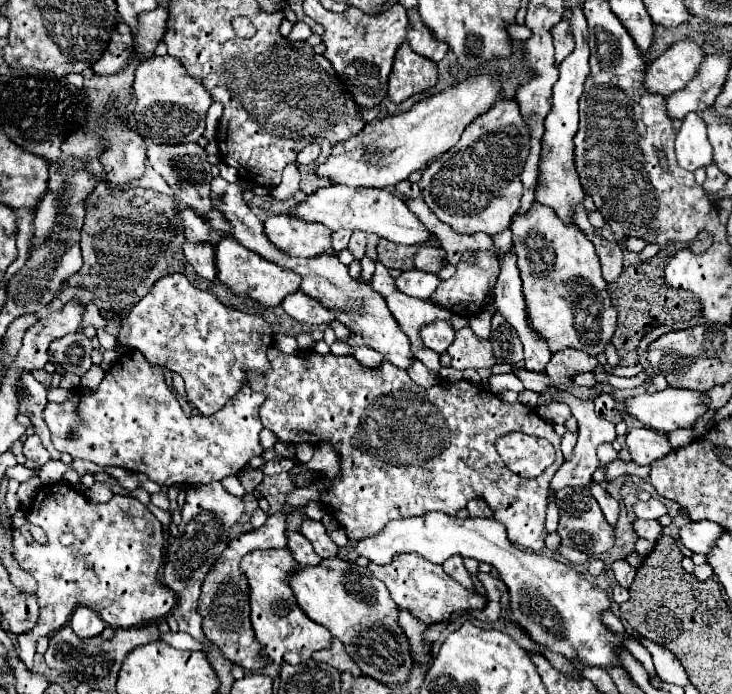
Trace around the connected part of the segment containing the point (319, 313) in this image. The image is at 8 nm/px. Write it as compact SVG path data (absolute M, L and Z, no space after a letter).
M296 291L292 295L288 295L282 301L282 309L286 311L286 315L294 317L296 321L306 321L306 323L328 323L334 319L334 313L324 309L318 301L310 299L308 295L304 295L302 291Z

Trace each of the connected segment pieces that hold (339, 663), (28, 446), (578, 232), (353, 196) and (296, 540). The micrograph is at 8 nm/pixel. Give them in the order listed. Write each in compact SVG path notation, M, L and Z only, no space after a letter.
M332 639L332 647L330 649L322 649L322 651L316 651L312 655L314 661L324 661L332 667L338 667L340 671L350 671L354 677L362 675L362 671L358 669L358 665L350 659L350 655L344 651L342 643L338 643L338 639Z
M32 435L32 437L28 437L26 443L24 443L24 457L26 457L28 461L36 461L36 463L44 465L44 463L50 459L50 453L42 447L38 435Z
M538 201L532 203L528 213L516 213L510 229L514 233L514 251L518 255L518 269L524 283L524 297L532 327L548 341L552 353L564 347L582 349L590 355L602 353L604 345L612 339L612 333L616 329L616 309L612 307L606 293L606 281L600 273L600 261L586 233L574 223L562 223L558 215L550 211L550 207Z
M330 185L318 189L314 195L308 195L306 201L298 203L298 207L292 211L292 215L304 219L322 223L332 231L338 229L360 229L366 233L376 233L388 241L402 243L402 245L414 245L420 241L426 241L430 237L430 231L418 221L418 217L406 207L402 197L396 193L390 193L388 189L376 189L376 187L348 187L348 185Z
M288 531L288 545L292 557L298 561L298 565L318 565L322 559L314 551L312 543L298 531Z

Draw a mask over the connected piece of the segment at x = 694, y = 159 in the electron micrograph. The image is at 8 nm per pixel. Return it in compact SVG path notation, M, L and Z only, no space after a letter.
M690 113L686 119L682 119L682 127L676 135L676 155L678 165L688 171L712 163L712 147L706 137L706 123L698 117L698 113Z

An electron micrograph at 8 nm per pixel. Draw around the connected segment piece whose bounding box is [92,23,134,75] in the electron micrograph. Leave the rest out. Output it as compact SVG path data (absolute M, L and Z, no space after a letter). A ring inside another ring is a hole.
M120 23L116 27L116 31L112 33L112 39L110 39L110 45L106 49L106 53L102 55L100 61L94 63L94 73L98 75L114 75L118 71L122 71L130 57L132 57L132 31L126 23Z

